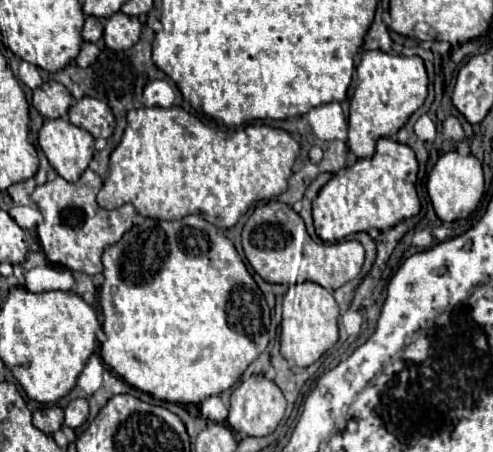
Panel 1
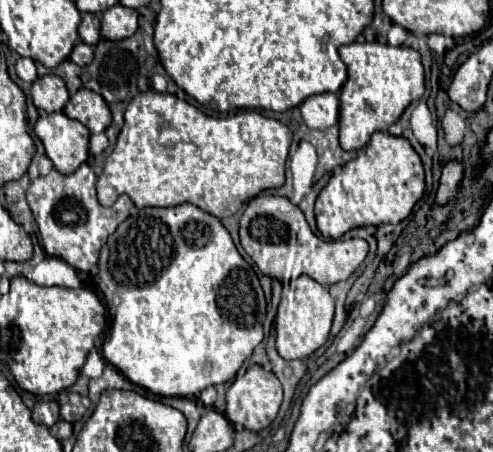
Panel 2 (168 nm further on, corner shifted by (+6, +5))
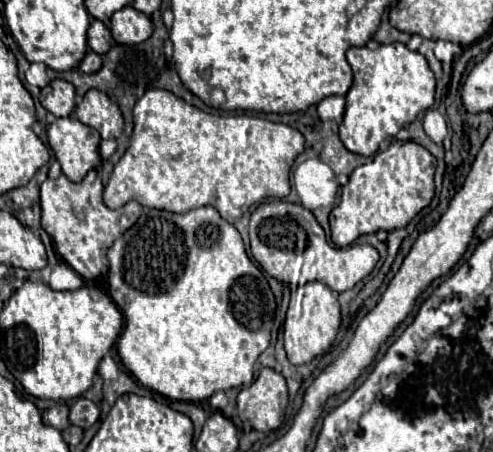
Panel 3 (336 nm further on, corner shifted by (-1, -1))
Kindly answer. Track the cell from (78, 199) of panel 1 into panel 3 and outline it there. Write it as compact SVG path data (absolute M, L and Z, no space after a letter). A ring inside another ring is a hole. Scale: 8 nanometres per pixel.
M90 170L82 182L70 182L64 174L56 180L40 184L40 208L42 228L52 236L56 252L84 278L94 280L108 266L106 252L116 238L120 238L140 216L140 204L130 200L118 210L110 210L102 202L102 180Z

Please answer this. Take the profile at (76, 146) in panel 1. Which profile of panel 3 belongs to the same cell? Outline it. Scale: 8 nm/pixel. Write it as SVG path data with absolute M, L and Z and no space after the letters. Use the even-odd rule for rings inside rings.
M58 118L48 126L48 144L68 180L80 182L88 170L100 166L100 134L78 118Z

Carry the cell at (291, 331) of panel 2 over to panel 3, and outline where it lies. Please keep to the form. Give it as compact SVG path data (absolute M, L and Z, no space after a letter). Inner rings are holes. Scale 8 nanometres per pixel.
M308 282L299 287L294 298L290 300L290 308L284 320L284 348L286 348L288 360L300 366L324 354L334 342L338 334L338 326L340 326L340 304L334 292L322 282Z

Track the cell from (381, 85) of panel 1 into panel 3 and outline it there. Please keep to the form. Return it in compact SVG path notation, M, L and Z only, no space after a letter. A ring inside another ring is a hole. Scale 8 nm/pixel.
M378 44L374 48L350 48L346 52L354 72L354 82L346 94L346 112L340 124L340 140L360 156L376 154L386 138L394 138L400 128L408 126L420 112L434 104L436 80L420 52L408 50L404 44Z

